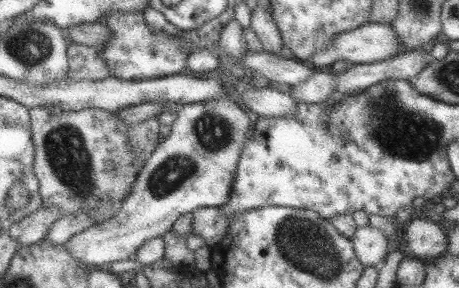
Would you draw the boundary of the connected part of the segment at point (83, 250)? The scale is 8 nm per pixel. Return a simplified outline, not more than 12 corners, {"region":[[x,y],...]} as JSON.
{"region":[[183,105],[111,218],[64,245],[131,260],[175,220],[229,200],[249,115]]}

